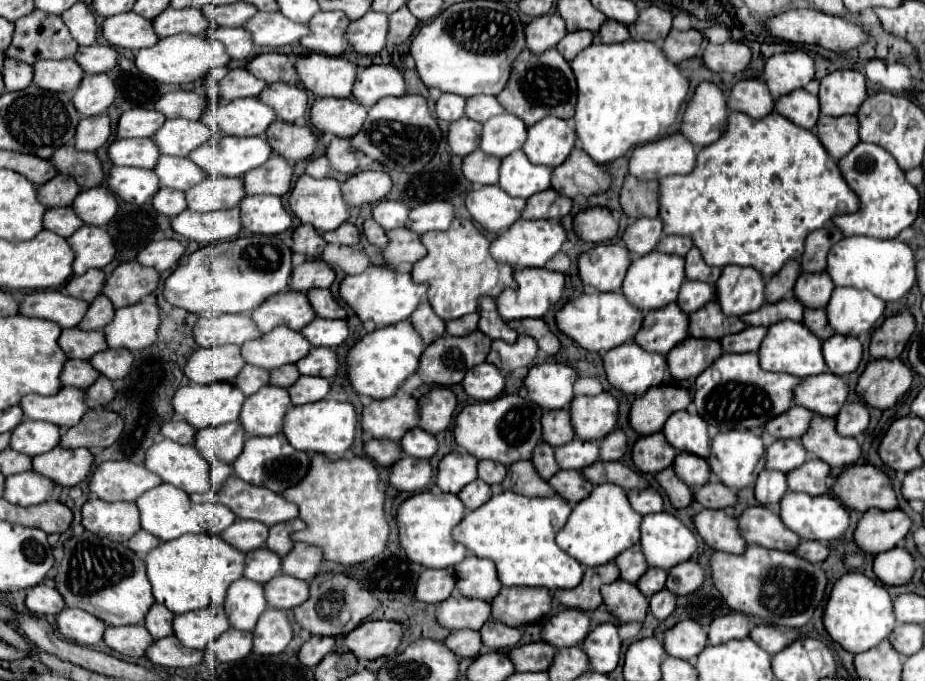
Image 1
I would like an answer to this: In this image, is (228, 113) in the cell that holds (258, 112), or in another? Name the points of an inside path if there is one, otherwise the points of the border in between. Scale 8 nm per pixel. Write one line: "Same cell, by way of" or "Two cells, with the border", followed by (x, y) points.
Same cell, by way of (248, 107)

